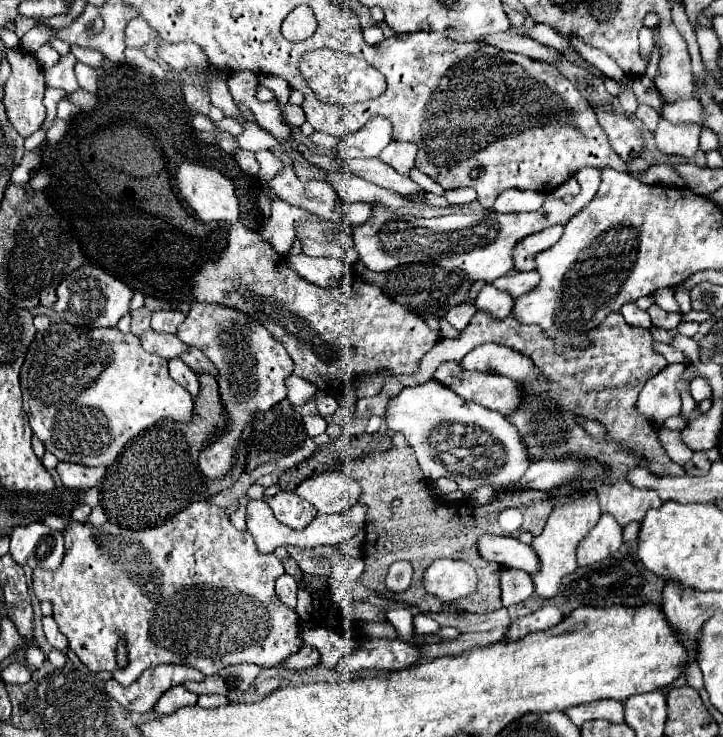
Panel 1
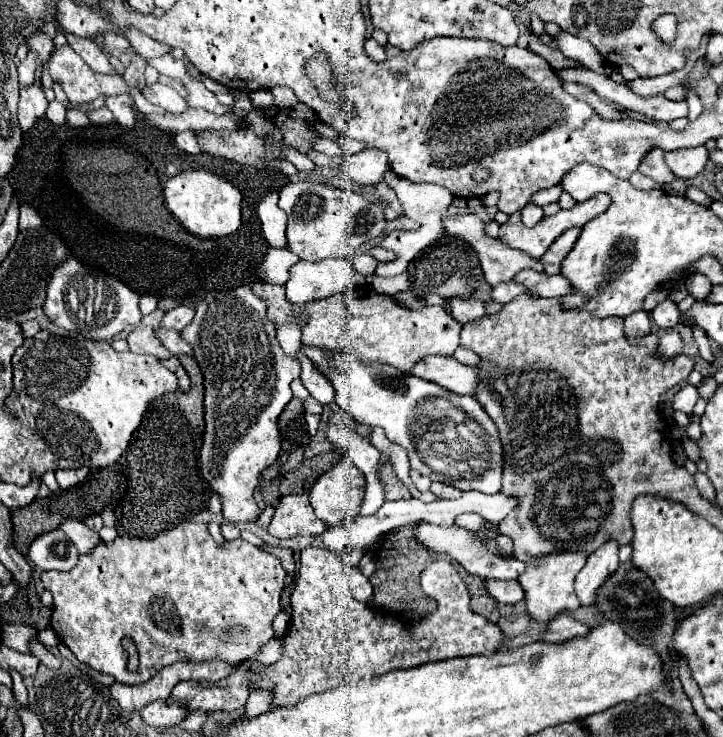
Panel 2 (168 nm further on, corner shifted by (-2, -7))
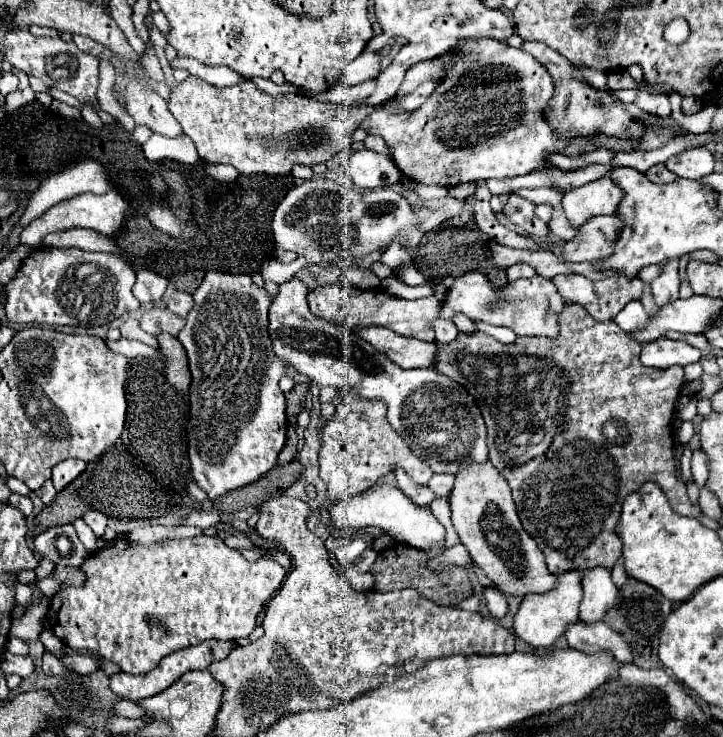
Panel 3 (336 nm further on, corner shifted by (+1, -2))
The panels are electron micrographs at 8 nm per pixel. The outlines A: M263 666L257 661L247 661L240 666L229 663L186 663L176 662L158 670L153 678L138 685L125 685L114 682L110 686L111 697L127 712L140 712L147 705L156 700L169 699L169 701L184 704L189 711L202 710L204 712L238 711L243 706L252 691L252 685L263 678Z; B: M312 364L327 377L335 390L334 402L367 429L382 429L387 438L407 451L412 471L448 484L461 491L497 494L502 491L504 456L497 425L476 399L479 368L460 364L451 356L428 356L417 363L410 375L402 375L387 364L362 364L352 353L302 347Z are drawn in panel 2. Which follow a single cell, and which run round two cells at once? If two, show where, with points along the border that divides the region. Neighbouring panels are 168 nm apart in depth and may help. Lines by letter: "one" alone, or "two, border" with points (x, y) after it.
A: two, border (236, 666), (229, 675), (216, 681), (190, 679), (178, 682), (172, 688), (169, 698)
B: two, border (410, 375), (412, 374), (434, 382), (455, 394), (470, 395), (475, 399)

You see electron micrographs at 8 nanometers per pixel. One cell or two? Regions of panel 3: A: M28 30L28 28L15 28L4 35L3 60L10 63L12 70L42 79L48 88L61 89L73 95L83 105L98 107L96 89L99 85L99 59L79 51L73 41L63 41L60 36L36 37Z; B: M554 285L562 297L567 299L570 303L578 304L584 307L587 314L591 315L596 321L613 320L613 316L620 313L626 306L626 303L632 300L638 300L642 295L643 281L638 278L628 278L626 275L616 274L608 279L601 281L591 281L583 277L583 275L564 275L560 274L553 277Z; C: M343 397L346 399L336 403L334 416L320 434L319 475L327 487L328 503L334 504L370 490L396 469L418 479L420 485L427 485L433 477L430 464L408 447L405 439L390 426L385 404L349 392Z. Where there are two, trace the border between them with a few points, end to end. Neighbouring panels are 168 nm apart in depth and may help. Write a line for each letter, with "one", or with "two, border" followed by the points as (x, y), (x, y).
A: one
B: one
C: one

